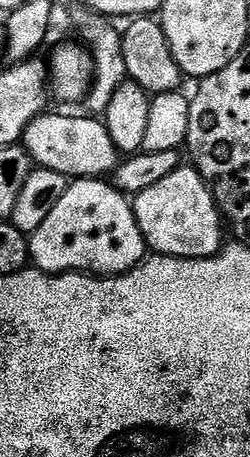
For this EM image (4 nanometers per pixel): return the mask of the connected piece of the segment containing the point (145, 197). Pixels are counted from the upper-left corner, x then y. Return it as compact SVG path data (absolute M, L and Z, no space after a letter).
M182 165L175 169L175 173L167 173L163 181L135 196L132 204L145 246L150 252L169 255L172 259L209 259L223 246L223 216L217 210L205 178L192 165Z

